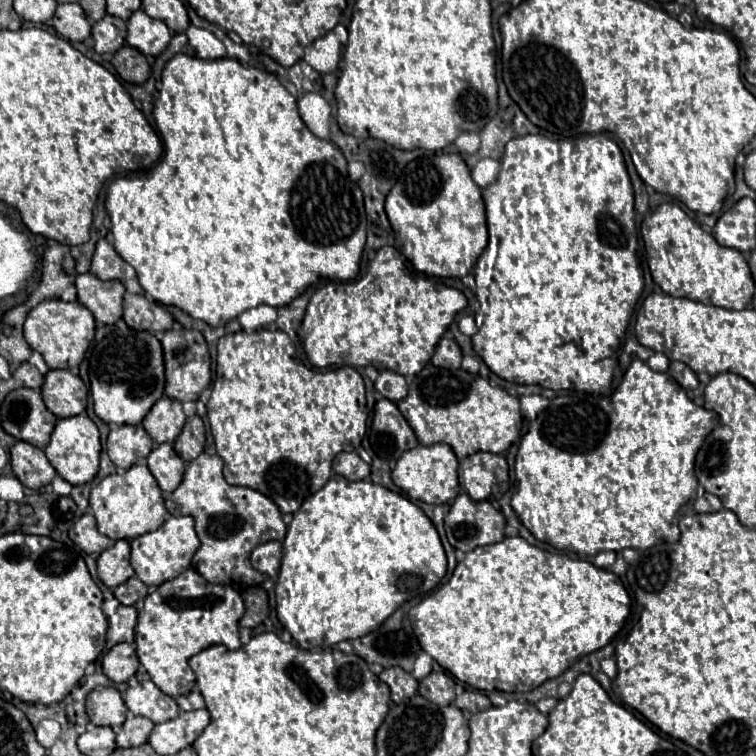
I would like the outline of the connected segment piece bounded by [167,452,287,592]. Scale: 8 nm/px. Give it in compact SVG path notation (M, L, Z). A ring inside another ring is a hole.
M203 452L187 466L183 482L167 502L167 510L173 516L189 514L195 518L195 530L199 532L201 548L195 552L191 566L207 582L231 584L239 592L263 582L263 574L257 572L249 562L253 548L261 542L283 540L287 532L281 512L271 498L253 488L231 486L225 482L223 460L217 454L209 456Z

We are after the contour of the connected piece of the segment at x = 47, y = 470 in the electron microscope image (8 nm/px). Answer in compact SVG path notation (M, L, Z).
M17 442L9 450L9 454L11 454L11 466L13 466L15 476L27 488L47 486L57 476L45 452L29 442Z

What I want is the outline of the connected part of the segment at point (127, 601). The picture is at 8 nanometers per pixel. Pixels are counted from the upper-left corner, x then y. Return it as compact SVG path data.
M133 576L133 578L129 578L127 582L123 582L121 586L117 586L117 588L113 590L113 594L115 594L115 598L117 598L121 604L133 606L133 604L137 604L137 600L141 600L141 598L145 598L145 596L149 594L149 588L147 588L137 576Z

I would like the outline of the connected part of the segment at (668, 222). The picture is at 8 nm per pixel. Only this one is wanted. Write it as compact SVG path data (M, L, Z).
M661 204L653 214L649 214L649 224L645 216L641 236L645 242L651 276L665 294L729 310L743 310L751 302L755 282L743 254L735 248L717 244L717 240L709 232L701 230L701 226L693 222L677 204Z

